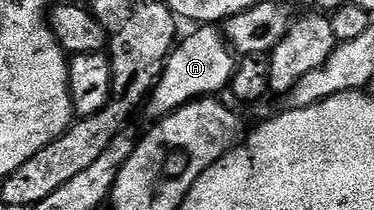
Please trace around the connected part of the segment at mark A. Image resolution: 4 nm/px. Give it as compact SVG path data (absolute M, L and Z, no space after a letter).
M202 23L194 29L186 38L179 40L171 50L169 57L162 67L162 73L154 83L154 88L148 94L144 110L150 119L161 119L170 113L175 113L177 109L187 104L189 101L196 101L200 97L214 97L221 91L229 90L230 81L234 78L236 68L236 57L232 52L221 28L210 23Z

